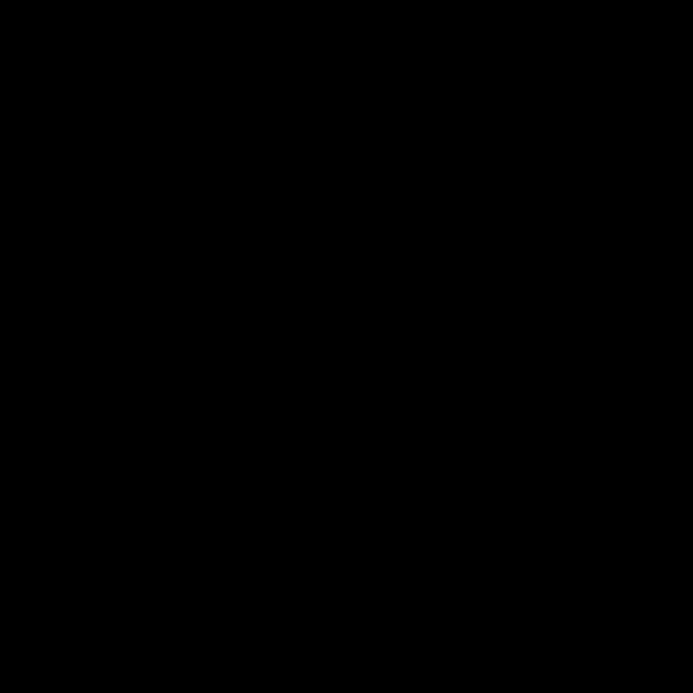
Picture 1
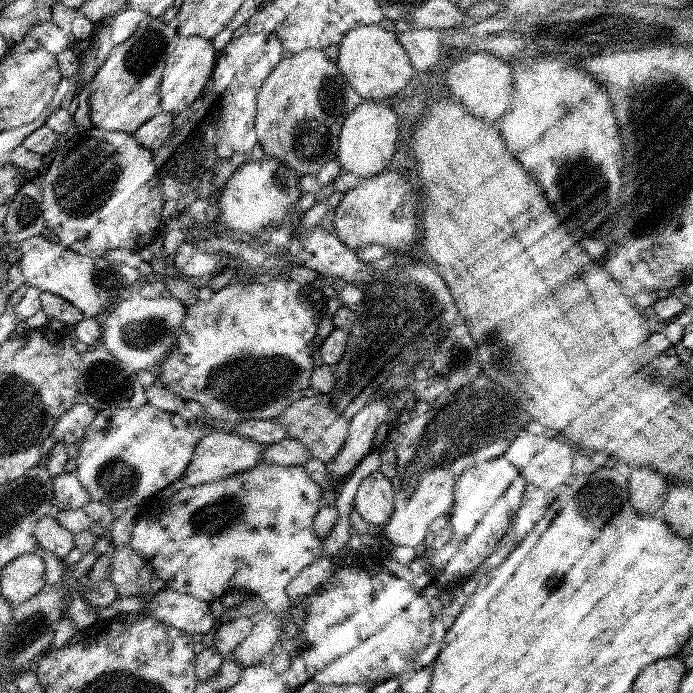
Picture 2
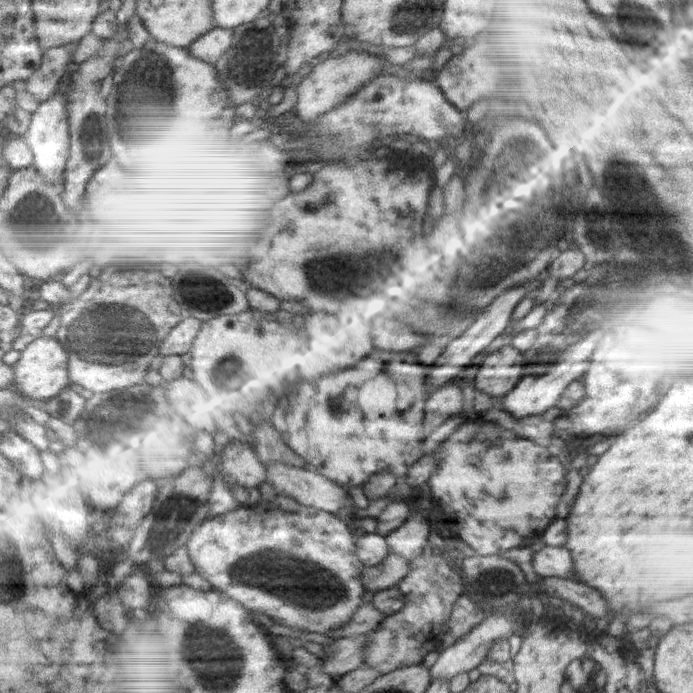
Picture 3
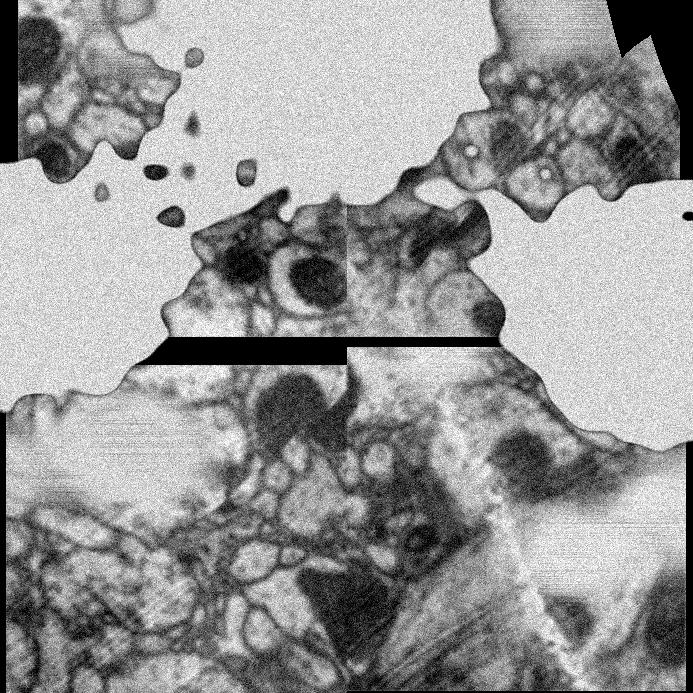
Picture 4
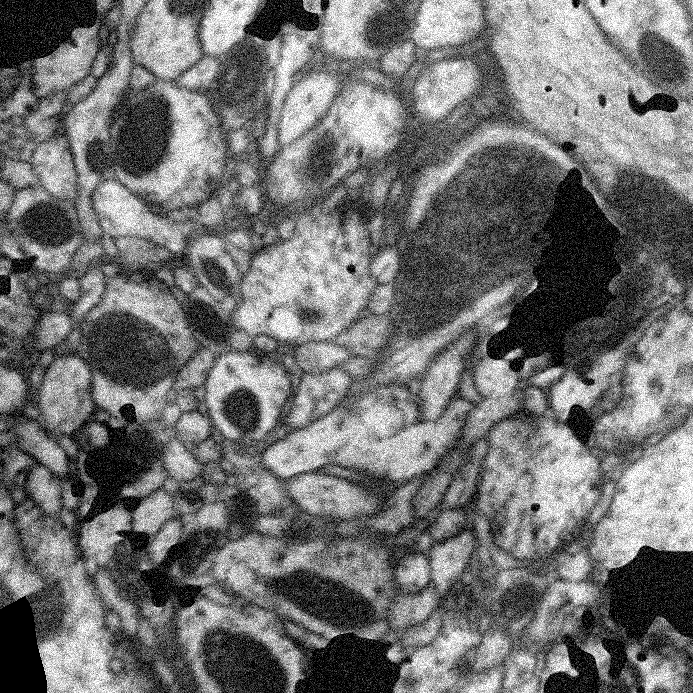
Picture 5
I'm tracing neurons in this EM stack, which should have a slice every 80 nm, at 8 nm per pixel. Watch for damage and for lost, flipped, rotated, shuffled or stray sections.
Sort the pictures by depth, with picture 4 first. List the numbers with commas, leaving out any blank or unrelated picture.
4, 2, 3, 5

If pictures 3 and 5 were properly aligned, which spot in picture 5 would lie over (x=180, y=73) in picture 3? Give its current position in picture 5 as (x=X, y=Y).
(x=178, y=101)

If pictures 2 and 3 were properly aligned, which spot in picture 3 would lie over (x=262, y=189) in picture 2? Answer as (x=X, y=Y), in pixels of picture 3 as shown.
(x=356, y=67)

